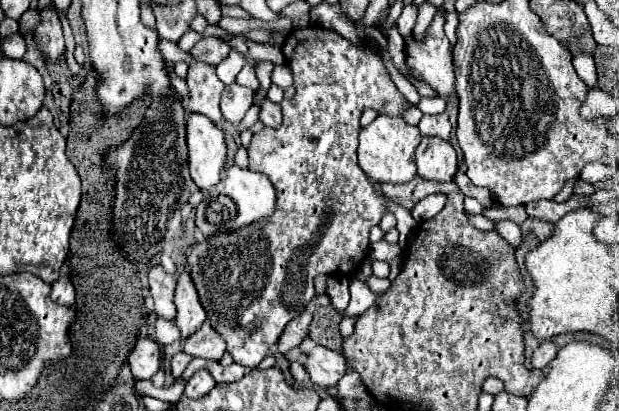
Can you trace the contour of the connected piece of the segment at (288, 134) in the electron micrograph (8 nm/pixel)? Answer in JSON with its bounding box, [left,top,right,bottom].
[185,27,409,369]

